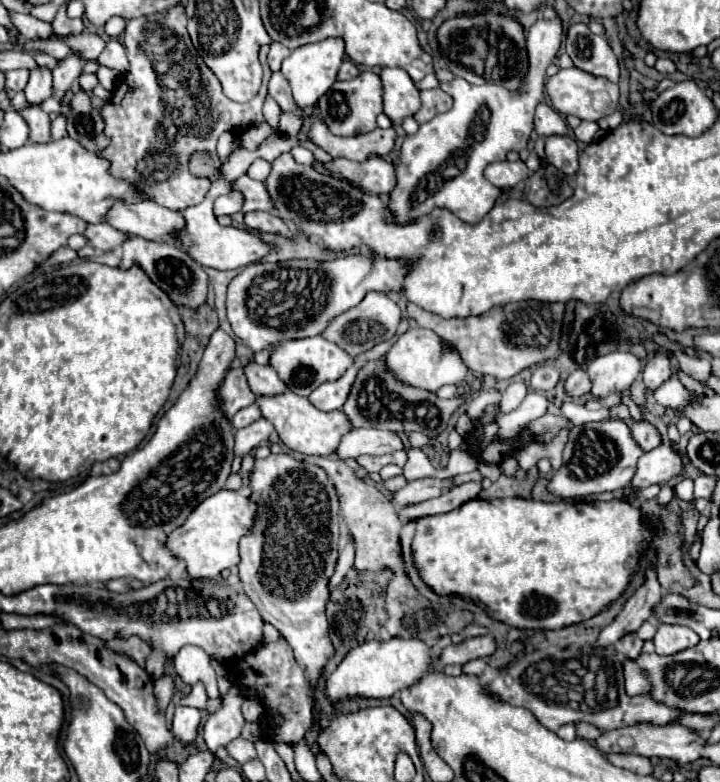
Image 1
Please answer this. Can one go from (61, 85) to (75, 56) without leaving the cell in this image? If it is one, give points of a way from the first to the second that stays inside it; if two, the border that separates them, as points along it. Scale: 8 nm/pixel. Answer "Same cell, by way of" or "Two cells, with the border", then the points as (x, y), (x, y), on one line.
Same cell, by way of (72, 71)

